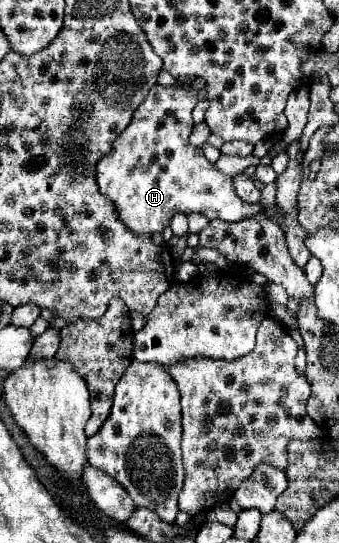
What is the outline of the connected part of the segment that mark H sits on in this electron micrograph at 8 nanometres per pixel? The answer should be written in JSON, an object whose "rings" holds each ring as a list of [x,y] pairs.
{"rings":[[[160,86],[150,88],[146,100],[134,112],[132,124],[116,138],[110,154],[96,164],[98,190],[112,200],[118,218],[138,236],[162,234],[174,214],[200,212],[208,220],[220,218],[238,222],[264,212],[278,222],[278,208],[264,210],[260,204],[244,204],[232,188],[232,178],[222,174],[212,162],[188,142],[194,120],[192,110],[198,104],[198,94],[190,86]]]}

